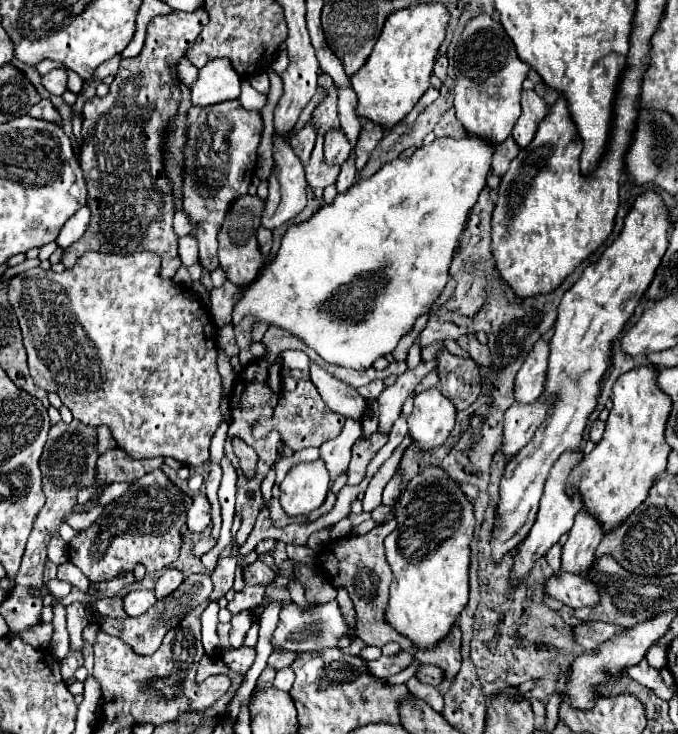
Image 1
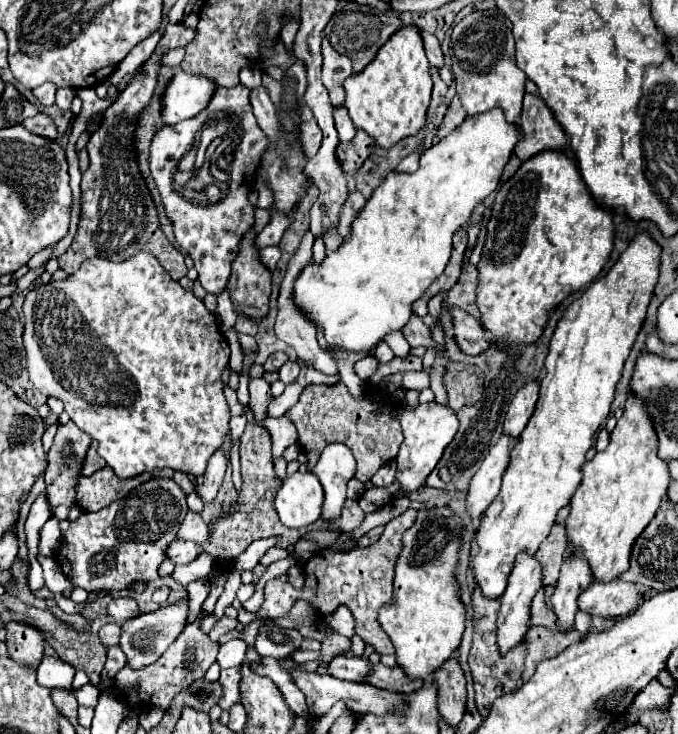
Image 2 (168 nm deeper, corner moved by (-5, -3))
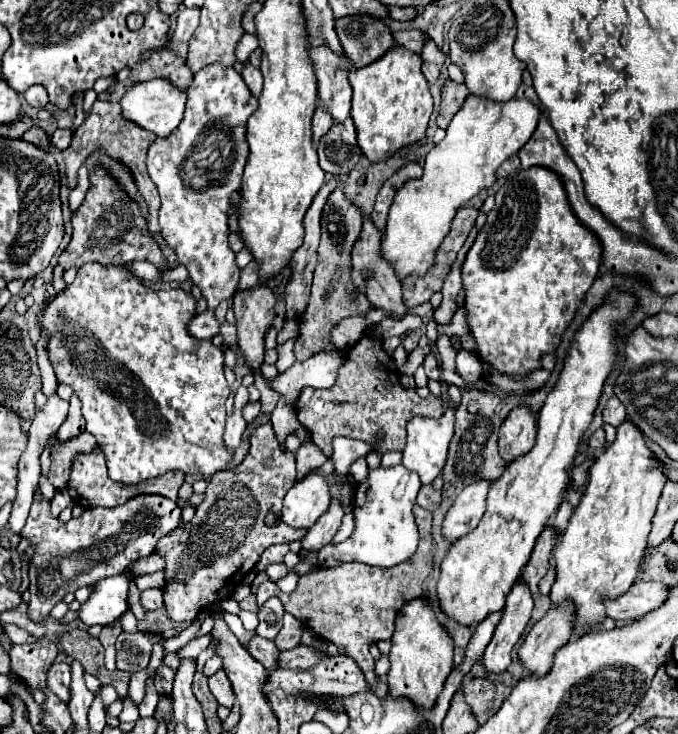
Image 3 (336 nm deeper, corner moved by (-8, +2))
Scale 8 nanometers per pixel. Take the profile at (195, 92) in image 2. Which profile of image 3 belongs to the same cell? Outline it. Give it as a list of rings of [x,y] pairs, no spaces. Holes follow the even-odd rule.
[[[154,78],[148,82],[138,82],[134,84],[122,98],[120,98],[120,108],[122,108],[122,116],[134,124],[138,124],[144,130],[154,132],[158,138],[166,138],[170,136],[170,132],[174,128],[178,128],[184,108],[186,108],[186,92],[178,90],[176,86],[172,86],[170,82],[162,80],[162,78]]]

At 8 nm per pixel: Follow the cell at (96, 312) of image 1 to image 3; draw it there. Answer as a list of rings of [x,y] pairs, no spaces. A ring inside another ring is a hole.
[[[86,264],[78,270],[76,280],[56,298],[50,298],[44,304],[42,316],[38,316],[38,322],[42,328],[48,330],[50,342],[48,342],[48,356],[54,366],[54,374],[60,384],[70,384],[74,388],[74,394],[82,402],[82,414],[86,418],[86,430],[94,434],[98,446],[106,454],[106,466],[108,466],[108,476],[116,482],[122,484],[140,484],[150,478],[162,476],[170,470],[182,470],[184,474],[200,474],[204,478],[210,478],[214,472],[220,472],[228,466],[232,460],[234,452],[230,452],[224,444],[224,418],[226,418],[226,398],[230,394],[228,382],[224,378],[224,352],[216,348],[210,340],[196,340],[188,334],[186,324],[194,316],[194,298],[192,294],[180,290],[152,290],[146,288],[138,278],[130,276],[124,266],[108,266],[104,268],[102,264]]]

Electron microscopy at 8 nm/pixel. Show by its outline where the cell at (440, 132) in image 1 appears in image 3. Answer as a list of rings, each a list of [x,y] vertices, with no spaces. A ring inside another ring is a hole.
[[[446,80],[444,88],[442,88],[442,104],[440,104],[440,114],[436,118],[440,128],[448,128],[452,116],[460,110],[460,106],[464,104],[468,92],[464,84],[456,84],[454,80]]]

